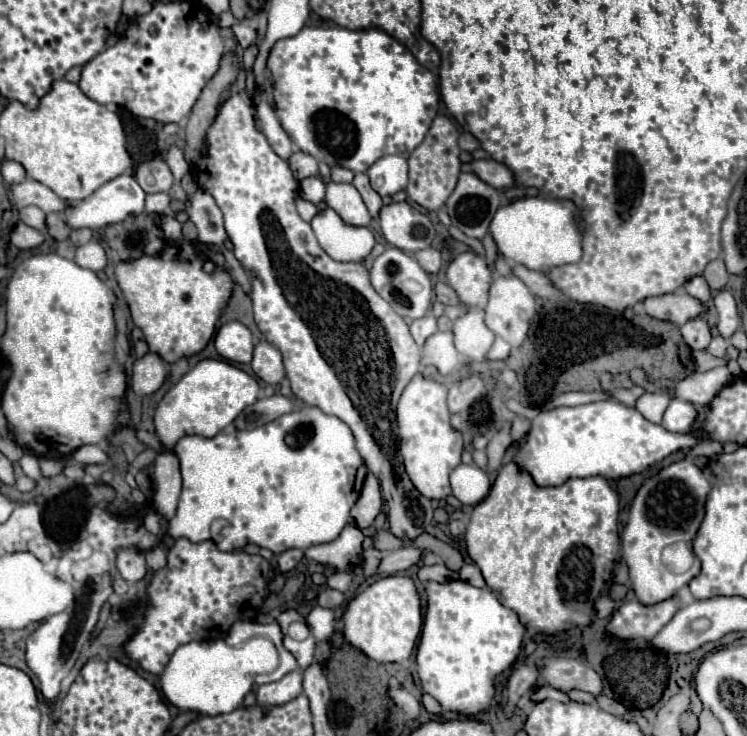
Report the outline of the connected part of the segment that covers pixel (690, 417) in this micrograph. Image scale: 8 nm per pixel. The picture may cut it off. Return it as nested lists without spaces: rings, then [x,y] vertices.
[[[671,399],[665,415],[663,415],[663,427],[673,433],[685,433],[693,427],[697,417],[695,407],[689,401],[683,399]]]

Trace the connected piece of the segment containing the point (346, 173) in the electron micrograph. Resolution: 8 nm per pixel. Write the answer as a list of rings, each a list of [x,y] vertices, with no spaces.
[[[335,165],[335,167],[331,169],[331,179],[337,181],[337,183],[349,183],[349,181],[353,179],[353,173],[351,173],[349,169],[345,169],[345,167]]]

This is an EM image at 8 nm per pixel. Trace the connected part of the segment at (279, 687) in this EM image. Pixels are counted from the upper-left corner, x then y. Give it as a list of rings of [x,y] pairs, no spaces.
[[[295,669],[275,683],[257,687],[257,703],[265,709],[269,705],[283,705],[283,703],[295,699],[301,691],[303,691],[303,671]]]

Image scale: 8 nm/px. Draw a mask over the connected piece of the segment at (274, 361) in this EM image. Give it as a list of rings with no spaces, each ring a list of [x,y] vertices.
[[[265,339],[255,345],[251,367],[253,367],[255,375],[259,379],[263,379],[265,383],[281,383],[281,379],[285,377],[281,351]]]

